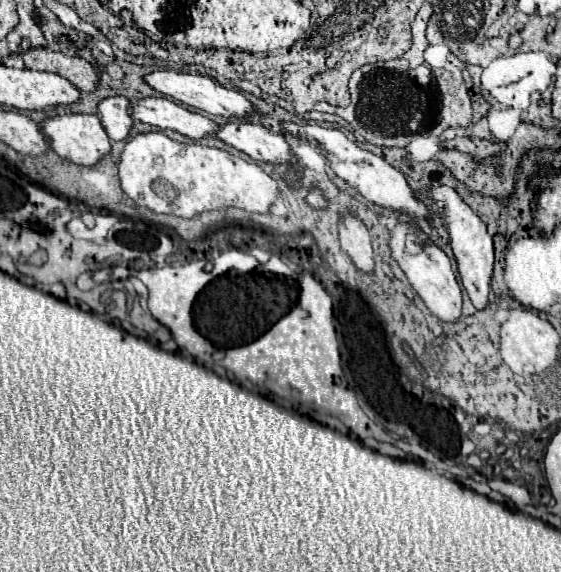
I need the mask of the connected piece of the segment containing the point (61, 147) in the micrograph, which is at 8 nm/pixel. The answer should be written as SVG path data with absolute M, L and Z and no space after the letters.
M59 114L59 116L51 116L51 118L45 118L43 122L39 122L39 130L41 130L45 140L49 142L49 148L55 154L59 154L61 158L65 158L69 162L75 162L75 164L93 166L111 148L109 136L101 128L99 118L93 116L93 114Z

